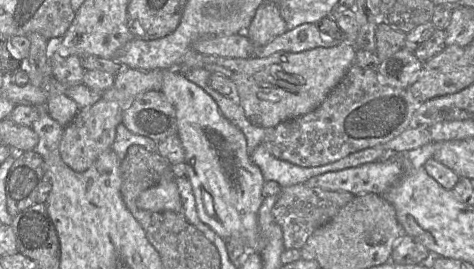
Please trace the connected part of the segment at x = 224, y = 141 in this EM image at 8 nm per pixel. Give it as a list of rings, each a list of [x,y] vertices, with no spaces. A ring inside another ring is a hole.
[[[177,69],[163,70],[160,92],[175,109],[177,135],[185,152],[188,180],[195,196],[199,219],[222,238],[238,238],[247,246],[249,252],[261,251],[258,238],[258,211],[264,200],[262,188],[265,183],[260,169],[252,162],[248,153],[246,139],[241,130],[226,119],[213,98],[197,84],[189,81]]]

